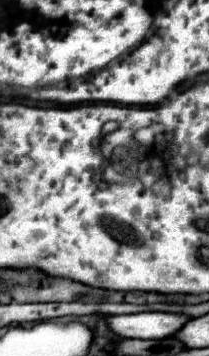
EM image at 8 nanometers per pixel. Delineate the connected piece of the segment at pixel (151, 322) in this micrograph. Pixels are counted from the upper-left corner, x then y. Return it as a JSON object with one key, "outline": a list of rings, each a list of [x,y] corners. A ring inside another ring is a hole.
{"outline":[[[143,312],[127,316],[107,316],[107,326],[121,338],[139,338],[139,340],[163,340],[173,336],[189,320],[183,314],[165,314],[165,312]]]}

